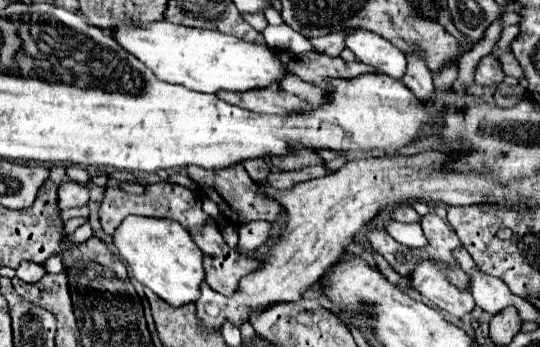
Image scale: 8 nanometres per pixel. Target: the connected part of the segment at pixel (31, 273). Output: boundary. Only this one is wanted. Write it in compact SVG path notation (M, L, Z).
M21 262L17 268L17 278L21 278L27 284L35 284L43 276L45 276L45 268L35 262Z

